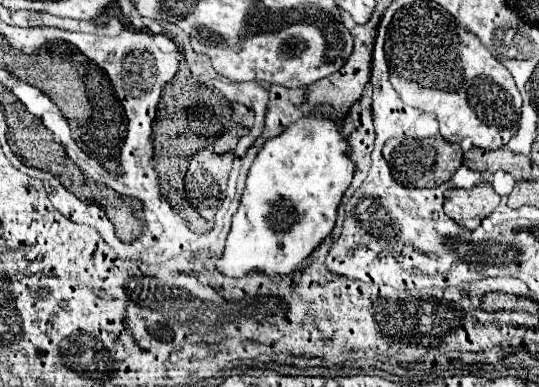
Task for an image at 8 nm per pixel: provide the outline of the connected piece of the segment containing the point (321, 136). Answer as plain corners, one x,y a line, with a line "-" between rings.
319,105
303,119
289,125
281,135
265,141
247,175
247,185
239,209
233,215
233,225
227,235
223,257
217,263
217,269
223,275
241,277
247,271
263,271
269,277
287,275
307,255
311,255
311,251
319,247
325,237
329,237
335,227
337,207
355,173
355,163
349,155
351,145
341,129
343,121
335,119
335,109
329,105

